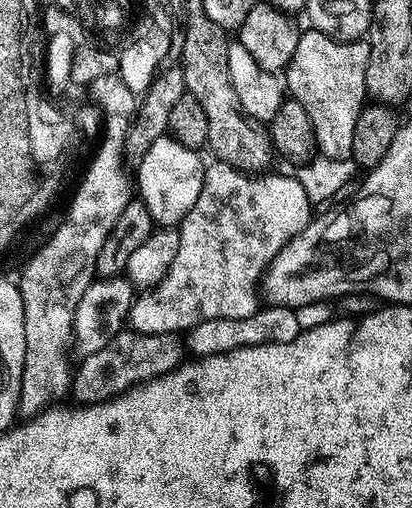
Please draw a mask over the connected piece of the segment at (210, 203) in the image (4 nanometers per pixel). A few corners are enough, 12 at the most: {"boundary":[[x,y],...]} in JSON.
{"boundary":[[206,166],[161,283],[127,323],[251,317],[311,218],[292,174]]}

